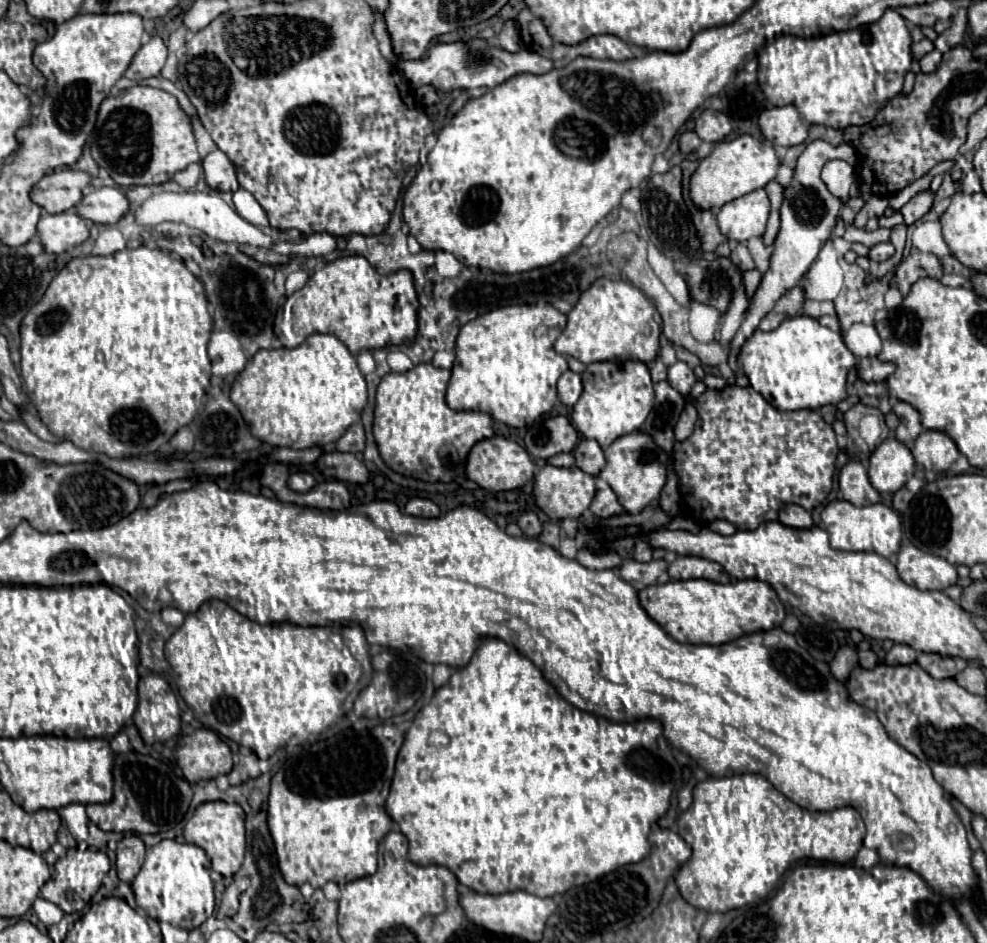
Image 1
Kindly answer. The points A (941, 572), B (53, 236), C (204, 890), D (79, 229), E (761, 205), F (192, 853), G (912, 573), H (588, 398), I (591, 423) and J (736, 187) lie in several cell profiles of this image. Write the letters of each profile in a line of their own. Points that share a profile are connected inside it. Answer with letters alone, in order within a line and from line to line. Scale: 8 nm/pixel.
A G
B D
C F
E
H I
J

